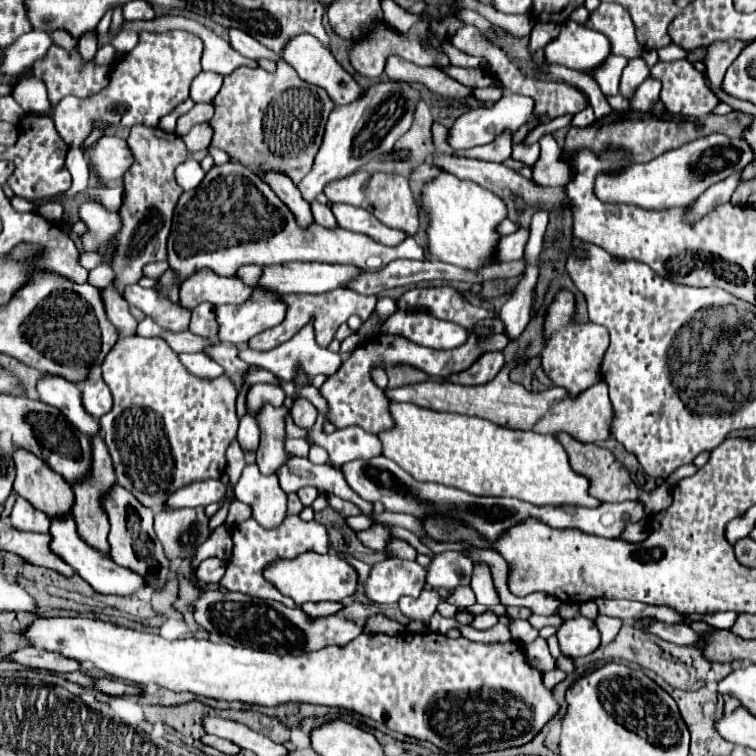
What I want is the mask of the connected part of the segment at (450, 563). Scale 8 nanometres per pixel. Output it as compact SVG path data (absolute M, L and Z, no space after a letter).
M457 551L437 553L427 567L427 583L431 587L453 589L457 585L469 585L473 561Z

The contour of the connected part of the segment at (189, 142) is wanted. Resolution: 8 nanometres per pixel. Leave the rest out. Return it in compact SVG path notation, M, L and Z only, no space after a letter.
M199 123L199 125L195 125L195 127L183 137L183 141L185 141L187 149L189 149L191 153L195 153L195 151L201 151L201 149L207 149L207 147L209 147L209 143L211 143L211 133L213 133L213 129L211 129L209 123Z

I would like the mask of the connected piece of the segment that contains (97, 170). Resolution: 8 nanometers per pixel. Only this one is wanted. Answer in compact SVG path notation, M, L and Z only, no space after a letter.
M105 135L97 139L93 145L83 149L83 153L89 161L89 171L97 183L121 179L121 175L129 169L129 163L133 163L133 155L127 143L115 135Z

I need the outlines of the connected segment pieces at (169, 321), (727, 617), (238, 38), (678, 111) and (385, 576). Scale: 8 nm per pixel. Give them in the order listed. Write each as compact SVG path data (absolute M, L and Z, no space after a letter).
M133 285L125 289L125 299L129 305L141 309L165 331L179 333L189 329L191 309L183 307L181 303L173 303L171 299L165 299L157 289L143 289L141 285Z
M731 611L717 613L717 615L711 615L711 617L703 619L703 621L709 623L709 625L713 625L715 629L731 629L733 623L737 621L737 613L731 613Z
M231 29L229 31L229 37L231 37L231 47L235 51L239 51L241 55L249 57L249 59L269 59L273 63L279 63L283 61L281 55L269 51L265 45L261 45L257 39L253 39L251 35L247 35L245 31L241 29Z
M689 61L657 63L651 75L663 83L661 99L673 115L701 119L719 105L719 97L707 85L705 75L695 71Z
M383 559L371 565L363 593L375 603L393 605L401 595L417 597L425 585L425 569L417 561Z

